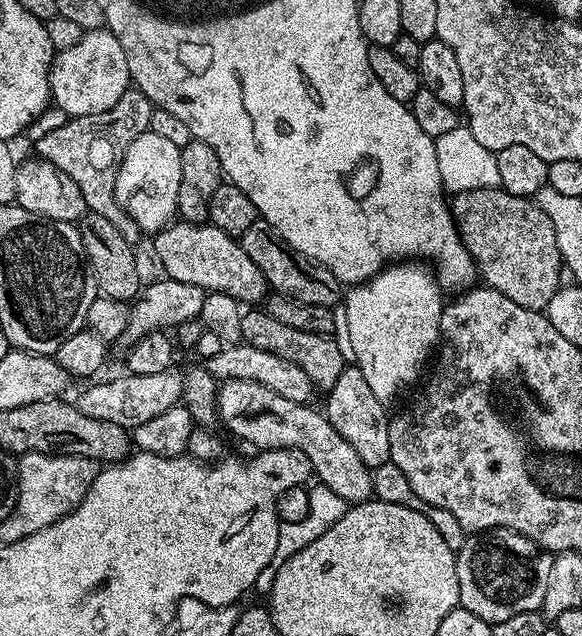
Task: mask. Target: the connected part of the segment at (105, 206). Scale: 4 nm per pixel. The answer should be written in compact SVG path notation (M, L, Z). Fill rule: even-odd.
M130 87L111 107L111 111L99 111L99 115L83 115L82 117L70 117L64 123L49 129L37 141L36 156L47 163L55 163L59 171L67 171L67 176L79 183L79 191L83 191L85 208L88 212L103 215L103 219L111 219L119 230L119 235L130 243L137 243L143 237L141 228L135 223L135 219L125 216L115 199L115 179L121 166L123 155L139 135L149 132L151 115L154 104L143 95L141 90Z

